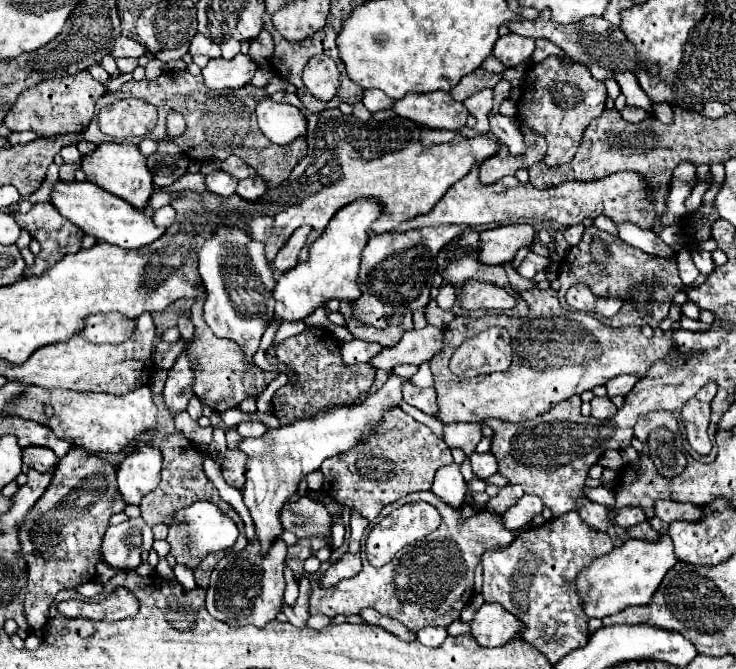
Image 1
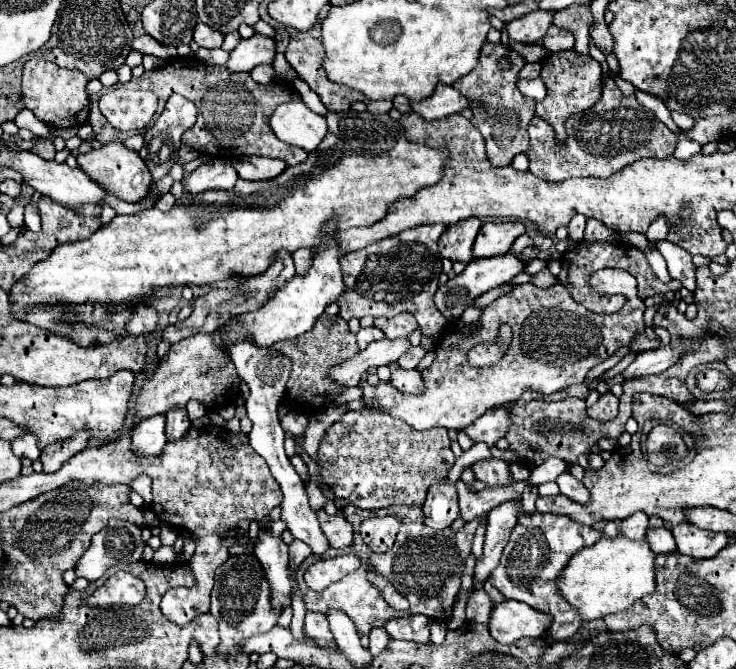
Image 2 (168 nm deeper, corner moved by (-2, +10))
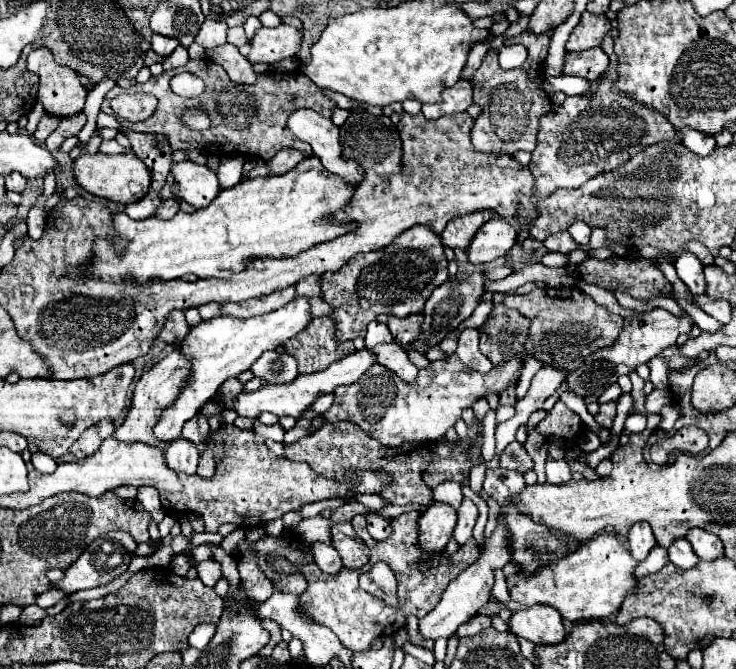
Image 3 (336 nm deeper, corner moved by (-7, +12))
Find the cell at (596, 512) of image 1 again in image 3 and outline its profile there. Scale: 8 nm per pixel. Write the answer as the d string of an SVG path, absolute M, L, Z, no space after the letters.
M546 460L546 478L550 484L566 484L570 482L570 466L566 460Z

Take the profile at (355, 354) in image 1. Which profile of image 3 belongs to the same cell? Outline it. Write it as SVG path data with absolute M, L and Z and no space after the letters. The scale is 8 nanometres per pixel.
M370 322L368 324L368 332L366 332L364 340L366 340L366 348L372 348L372 346L382 344L382 342L394 342L386 324L380 324L380 322Z

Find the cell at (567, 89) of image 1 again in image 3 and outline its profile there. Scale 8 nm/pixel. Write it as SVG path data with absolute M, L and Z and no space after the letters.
M592 48L584 52L568 52L564 74L574 74L586 80L598 80L606 68L608 56L602 52L602 48Z

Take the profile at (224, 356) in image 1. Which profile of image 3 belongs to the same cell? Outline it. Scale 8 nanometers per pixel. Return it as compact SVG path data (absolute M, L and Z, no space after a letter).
M174 350L170 356L166 356L162 362L158 362L152 370L144 372L142 378L138 380L134 394L132 394L132 404L128 410L126 420L122 422L122 426L116 428L116 432L112 434L118 442L144 442L148 446L160 448L162 452L166 452L169 442L156 442L152 428L156 426L156 422L160 420L160 412L164 408L168 408L174 402L174 396L182 390L182 384L186 382L186 376L190 372L190 362L182 356L182 352Z

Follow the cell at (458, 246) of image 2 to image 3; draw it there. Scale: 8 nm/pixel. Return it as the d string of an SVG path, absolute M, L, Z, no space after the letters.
M480 210L480 212L472 212L466 216L458 216L454 220L450 220L444 228L444 232L440 234L442 244L450 246L450 248L462 248L466 250L472 236L476 234L476 230L490 218L494 218L496 212L494 210Z

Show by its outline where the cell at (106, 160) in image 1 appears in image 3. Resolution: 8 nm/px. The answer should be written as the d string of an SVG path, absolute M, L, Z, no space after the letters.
M102 152L82 154L80 158L74 160L72 170L82 190L90 192L92 196L100 196L110 202L116 202L116 204L138 202L150 190L150 172L144 168L144 164L134 154L116 154L116 156L102 154Z

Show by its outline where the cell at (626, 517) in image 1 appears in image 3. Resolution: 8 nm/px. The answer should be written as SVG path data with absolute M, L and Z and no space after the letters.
M636 524L630 530L628 550L630 550L630 554L632 554L632 558L636 562L642 562L650 554L650 550L654 546L656 546L656 540L654 540L654 534L652 534L650 524Z

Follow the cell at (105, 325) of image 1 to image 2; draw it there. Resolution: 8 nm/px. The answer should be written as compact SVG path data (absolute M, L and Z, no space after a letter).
M137 306L131 310L131 318L125 324L125 330L129 334L147 334L151 330L155 330L157 326L157 312L151 306Z

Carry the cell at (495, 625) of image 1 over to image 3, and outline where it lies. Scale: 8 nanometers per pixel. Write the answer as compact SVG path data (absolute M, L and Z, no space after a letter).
M552 606L526 608L524 612L516 612L510 618L510 632L522 636L536 644L560 644L566 638L566 630L562 624L562 616Z

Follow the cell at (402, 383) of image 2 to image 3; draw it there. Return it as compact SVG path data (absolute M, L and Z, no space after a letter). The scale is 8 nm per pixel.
M396 342L390 344L378 344L374 348L370 348L370 352L376 356L376 362L386 366L388 370L396 372L402 380L412 382L418 374L418 368L410 362L408 354L402 350L402 346L398 346Z

